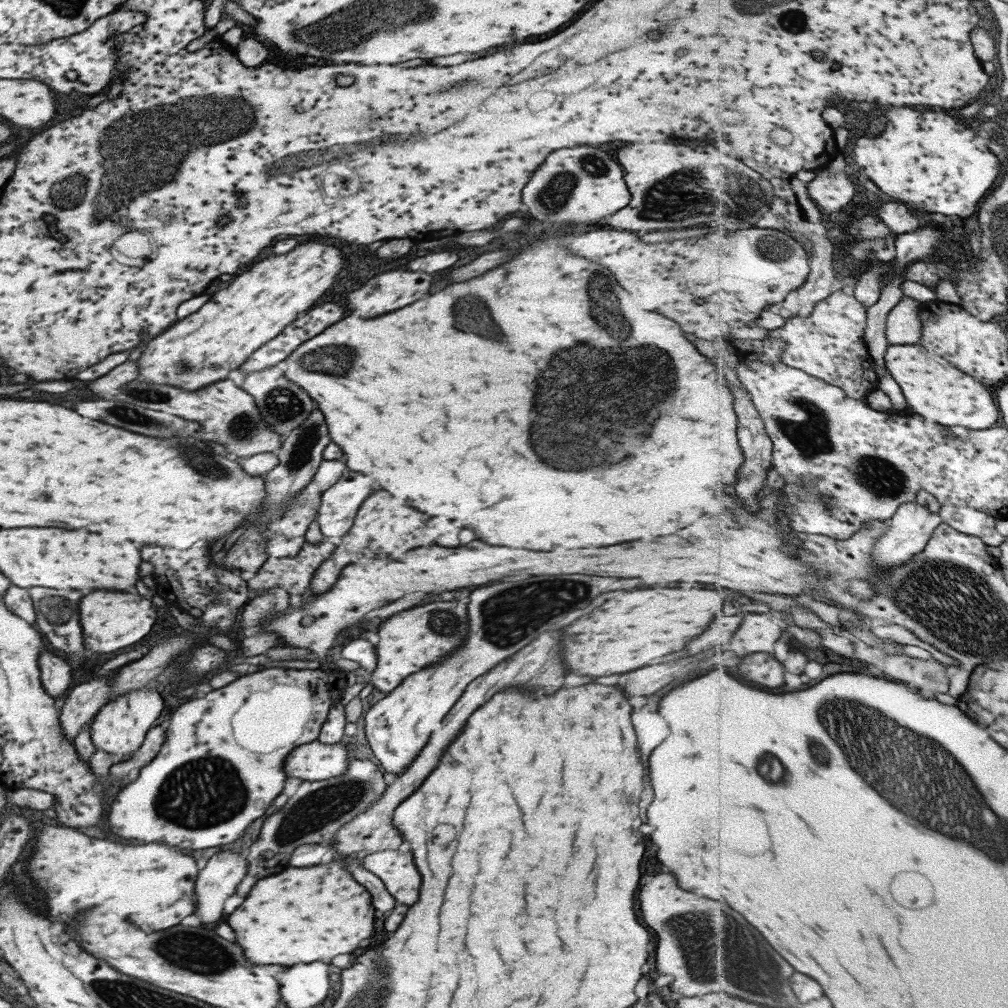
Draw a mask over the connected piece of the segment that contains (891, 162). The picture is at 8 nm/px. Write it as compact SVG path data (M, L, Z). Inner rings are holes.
M892 108L888 114L890 126L882 136L861 137L856 141L854 154L859 167L866 170L871 181L885 194L904 200L910 208L922 208L928 212L948 216L972 216L980 210L980 204L1002 176L1002 160L990 150L986 138L976 130L962 124L958 118L944 112L918 112L912 108Z

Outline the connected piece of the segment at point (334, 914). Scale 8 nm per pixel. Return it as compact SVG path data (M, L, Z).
M330 862L330 864L320 864L320 866L312 866L312 868L288 868L276 876L270 876L270 878L262 878L250 892L250 898L244 900L244 904L240 904L228 918L226 922L232 926L234 930L234 936L236 936L236 944L244 950L244 956L252 962L252 964L280 964L280 966L294 966L294 964L310 964L314 960L322 960L326 964L330 964L330 960L338 954L348 954L352 950L358 948L358 944L366 938L372 936L374 932L374 906L372 906L372 898L370 894L364 890L364 886L360 886L352 876L350 872L346 870L346 864L338 864L338 862Z

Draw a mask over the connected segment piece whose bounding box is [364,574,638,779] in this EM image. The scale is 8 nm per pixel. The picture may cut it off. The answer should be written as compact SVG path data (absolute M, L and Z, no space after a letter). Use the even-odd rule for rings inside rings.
M562 574L530 576L524 580L500 582L474 590L468 602L470 632L466 642L444 657L444 662L404 678L394 690L370 707L364 716L366 738L374 756L383 766L382 770L387 771L387 777L391 779L394 774L406 772L408 764L418 756L430 734L436 730L434 726L442 722L444 714L450 712L454 702L462 696L464 688L472 680L530 644L538 634L558 628L558 622L562 622L568 612L576 610L576 606L580 606L580 610L588 610L588 606L596 606L596 602L600 602L600 598L604 598L604 594L610 590L630 590L628 584L632 582L638 580ZM564 598L568 598L568 604L564 604Z

